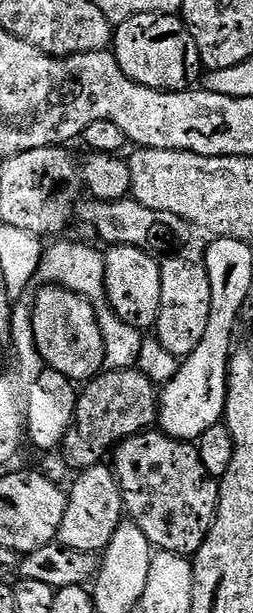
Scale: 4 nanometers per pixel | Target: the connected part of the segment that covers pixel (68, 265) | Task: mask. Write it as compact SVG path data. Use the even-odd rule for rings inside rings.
M62 240L51 248L49 245L43 251L37 279L42 280L43 285L56 284L60 288L67 288L70 292L77 292L94 307L99 317L105 318L106 329L102 334L106 347L105 371L115 372L133 368L139 363L138 359L142 356L142 340L138 337L141 336L139 329L128 326L120 317L111 314L110 299L106 297L106 257L101 251L97 252L86 244L77 244L74 240Z

